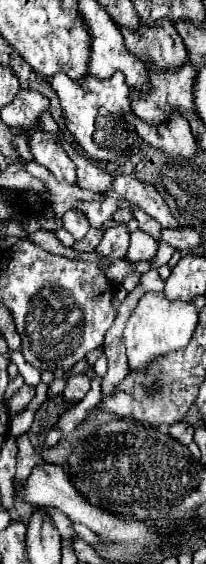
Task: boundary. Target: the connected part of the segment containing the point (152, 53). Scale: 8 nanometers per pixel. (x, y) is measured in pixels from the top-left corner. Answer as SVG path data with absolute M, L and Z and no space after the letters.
M160 19L154 25L140 25L138 31L120 27L124 35L124 45L132 55L140 57L144 63L154 63L160 69L180 67L186 61L186 47L178 31L168 23L168 19Z

